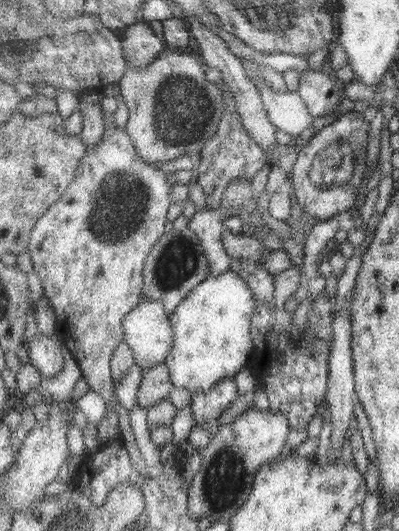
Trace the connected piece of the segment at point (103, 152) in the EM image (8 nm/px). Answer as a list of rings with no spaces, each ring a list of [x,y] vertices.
[[[112,125],[105,130],[103,140],[81,160],[75,180],[61,200],[39,219],[30,240],[28,253],[34,264],[33,272],[39,276],[44,295],[50,299],[58,317],[55,334],[77,360],[89,388],[107,400],[107,414],[117,410],[116,402],[119,402],[111,378],[112,359],[126,338],[124,321],[146,298],[145,264],[155,244],[166,233],[167,212],[172,204],[172,185],[167,172],[164,167],[153,168],[141,158],[126,128]]]

